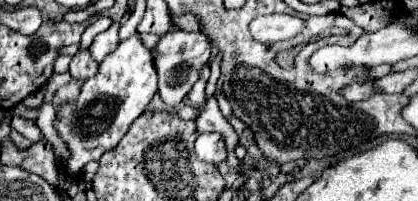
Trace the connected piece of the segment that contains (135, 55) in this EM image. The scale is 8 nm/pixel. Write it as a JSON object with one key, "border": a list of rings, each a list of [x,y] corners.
{"border":[[[134,34],[128,40],[120,42],[118,48],[110,52],[104,62],[100,62],[96,76],[82,84],[82,90],[74,102],[62,104],[54,120],[58,136],[70,150],[70,158],[62,166],[62,170],[72,180],[80,180],[82,168],[88,162],[100,160],[104,152],[118,146],[118,142],[128,132],[130,124],[146,110],[156,90],[158,76],[152,62],[152,54],[142,46],[140,36]]]}

